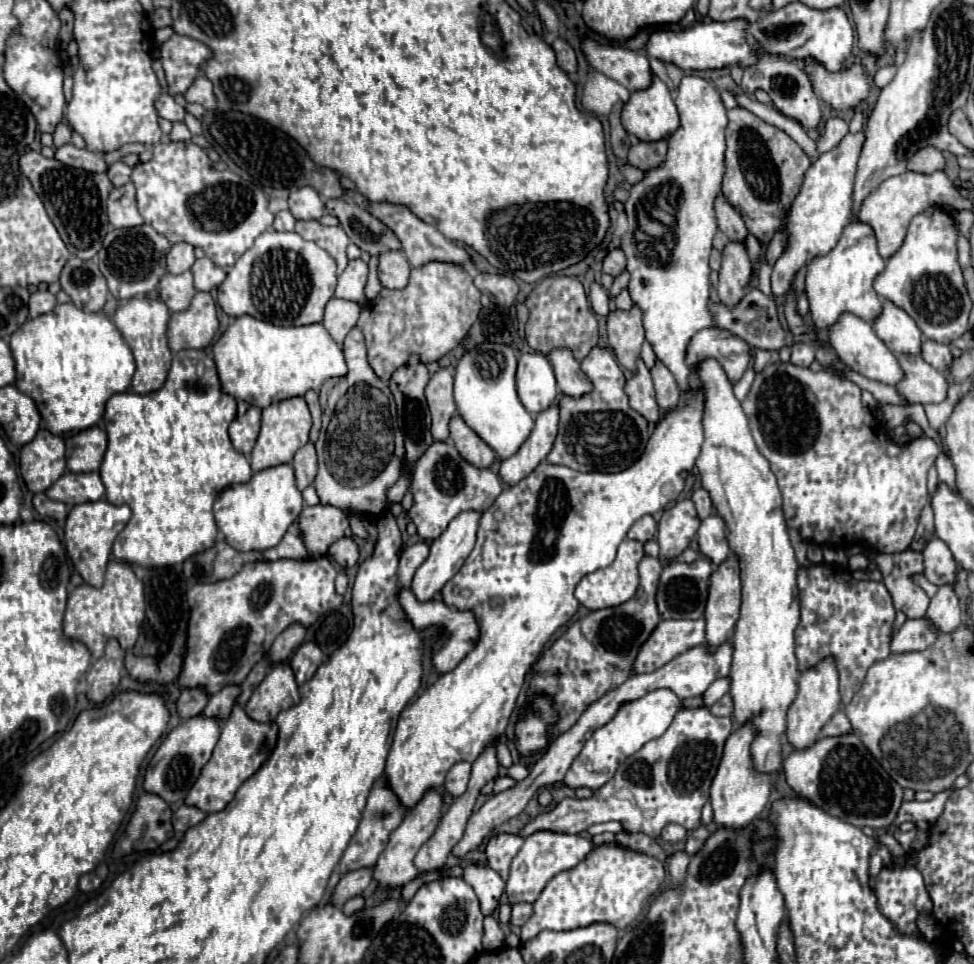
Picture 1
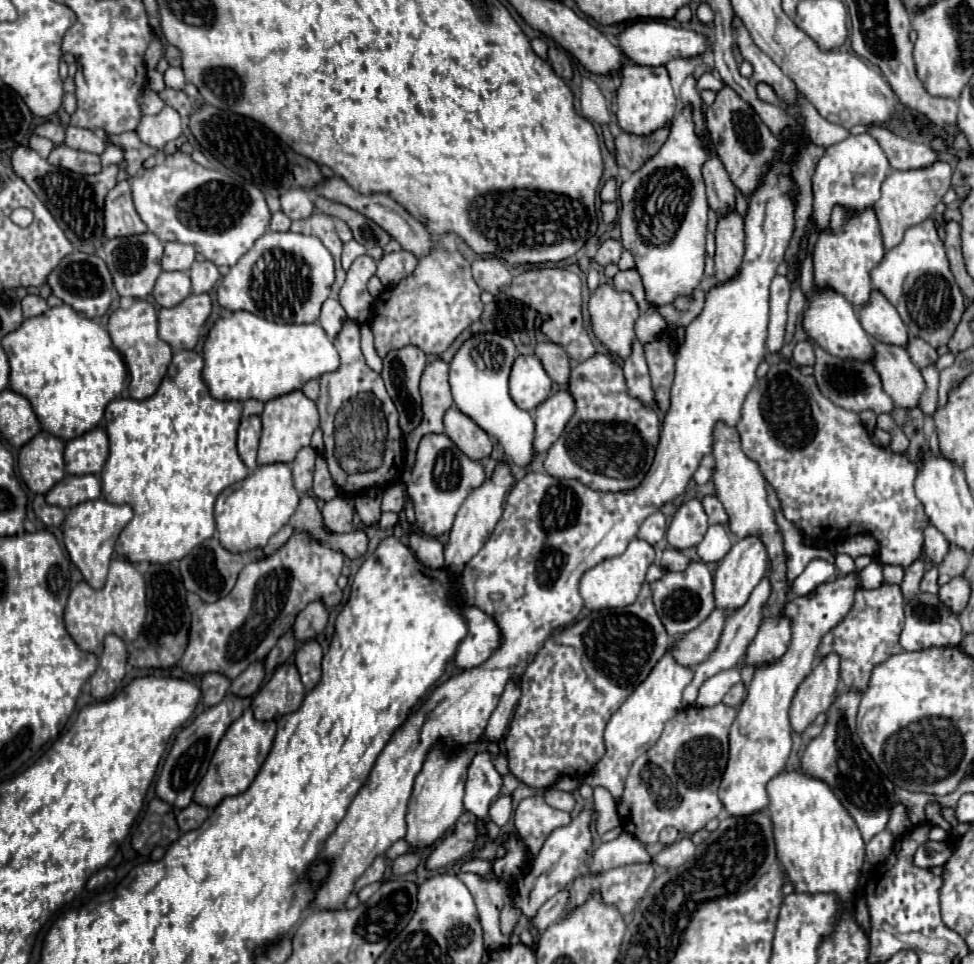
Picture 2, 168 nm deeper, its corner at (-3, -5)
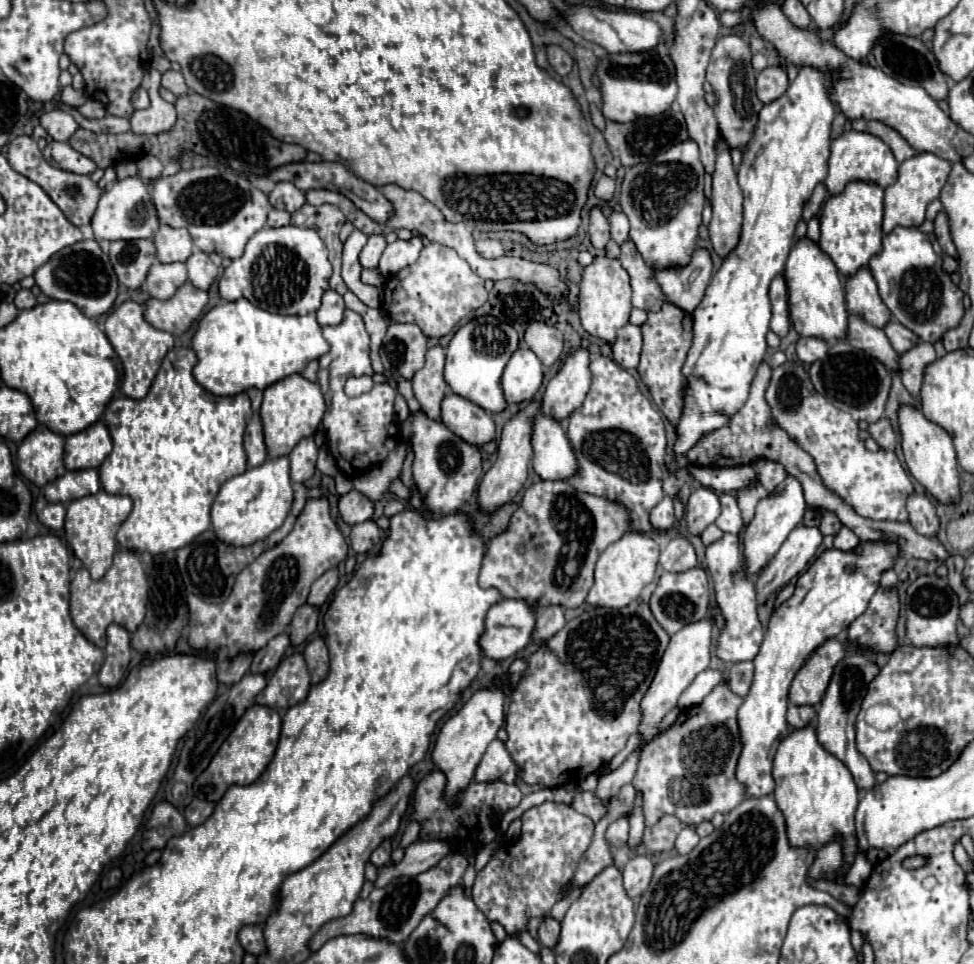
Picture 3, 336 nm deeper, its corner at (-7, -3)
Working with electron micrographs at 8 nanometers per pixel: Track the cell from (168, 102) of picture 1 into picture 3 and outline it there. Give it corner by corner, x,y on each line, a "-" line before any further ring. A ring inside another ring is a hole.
139,87
139,89
133,93
131,103
133,103
135,109
147,109
147,107
149,107
149,95
147,95
147,91
145,91
143,87

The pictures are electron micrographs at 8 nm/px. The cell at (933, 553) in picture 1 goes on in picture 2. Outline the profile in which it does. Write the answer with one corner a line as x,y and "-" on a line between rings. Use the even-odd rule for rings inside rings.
935,527
925,529
925,553
927,553
929,561
933,561
935,565
939,565
945,559
945,555
949,553
949,543

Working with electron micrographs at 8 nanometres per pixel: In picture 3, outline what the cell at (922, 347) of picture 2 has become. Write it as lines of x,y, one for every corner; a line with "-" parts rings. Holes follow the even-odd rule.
891,319
883,327
883,331
889,337
889,341
891,341
891,345
893,345
893,349
897,353
905,353
905,351
909,351
917,343
917,335
913,331
909,331
907,327
903,327
901,323
897,323
895,319

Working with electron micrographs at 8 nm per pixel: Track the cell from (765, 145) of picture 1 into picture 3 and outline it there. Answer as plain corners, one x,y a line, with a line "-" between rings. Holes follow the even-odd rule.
725,35
719,37
711,55
711,63
707,67
707,83
711,83
715,93
715,117
719,123
719,131
723,139
731,147
745,147
751,139
751,133
757,123
757,115
763,103
755,95
755,71
751,67
751,47
749,39
741,35

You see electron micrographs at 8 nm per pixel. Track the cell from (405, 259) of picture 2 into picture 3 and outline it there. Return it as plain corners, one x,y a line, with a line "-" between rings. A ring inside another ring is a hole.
415,235
407,241
397,239
393,243
389,243
381,255
381,263
379,263
379,271
383,277
391,277
395,273
399,273
399,269
411,265
417,261
419,253
421,253
421,237

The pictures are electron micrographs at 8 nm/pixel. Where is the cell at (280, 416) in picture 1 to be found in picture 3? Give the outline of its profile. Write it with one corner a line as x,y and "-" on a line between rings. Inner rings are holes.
289,375
289,379
279,379
273,383
273,387
267,387
263,391
263,403
261,403
261,423
265,433
265,445
269,451
269,457
281,457
289,455
289,451
299,443
303,437
311,437
321,423
325,413
325,401
323,393
317,383
305,379
303,375

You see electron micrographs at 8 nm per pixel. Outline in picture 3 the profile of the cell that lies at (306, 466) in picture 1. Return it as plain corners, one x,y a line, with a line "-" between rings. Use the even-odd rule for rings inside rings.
301,439
293,451
289,453
289,463
291,463
291,481
293,483
303,483
313,477
315,471
315,461
317,461
317,445
313,439

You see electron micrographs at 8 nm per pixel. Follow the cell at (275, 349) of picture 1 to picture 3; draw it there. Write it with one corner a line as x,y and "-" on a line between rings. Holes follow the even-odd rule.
245,297
223,301
203,315
191,339
197,363
193,377
213,395
237,395
251,387
265,389
271,383
301,373
305,365
329,351
315,315
277,315
263,311

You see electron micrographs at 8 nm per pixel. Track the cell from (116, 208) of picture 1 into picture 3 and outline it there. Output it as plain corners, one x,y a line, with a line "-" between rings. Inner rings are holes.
129,177
123,181
115,181
109,189
103,191
97,211
91,219
91,227
97,241
117,241
117,239
149,239
159,227
157,211
151,203
149,187
139,177

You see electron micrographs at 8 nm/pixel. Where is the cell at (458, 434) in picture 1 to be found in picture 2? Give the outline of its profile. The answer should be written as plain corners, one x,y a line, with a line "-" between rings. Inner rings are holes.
451,407
445,413
445,431
447,437
473,461
481,461
491,455
493,441
491,437
477,427
467,415
463,415
457,407

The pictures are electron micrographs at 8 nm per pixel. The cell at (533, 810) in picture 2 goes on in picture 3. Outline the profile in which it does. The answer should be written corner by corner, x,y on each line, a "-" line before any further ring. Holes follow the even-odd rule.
541,803
537,807
531,807
523,813
521,817
523,829
521,835
515,843
511,843
507,849
497,849
489,863
477,873
475,883
473,883
473,901
477,907
483,911
483,915
489,921
501,923
505,933
509,937
517,935
519,931
527,929
527,921
531,917
543,917
551,911
551,907
561,901
567,893
565,887
573,881
573,873
581,861
581,855
587,851
591,839
593,839
593,829
595,823
577,811
573,811
571,805
565,803

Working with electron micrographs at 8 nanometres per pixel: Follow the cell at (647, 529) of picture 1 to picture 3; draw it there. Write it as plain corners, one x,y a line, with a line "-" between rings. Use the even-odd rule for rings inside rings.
663,497
663,501
659,501
653,511
651,511
651,523
657,529
669,529
675,523
675,515
673,515
673,501
671,497

